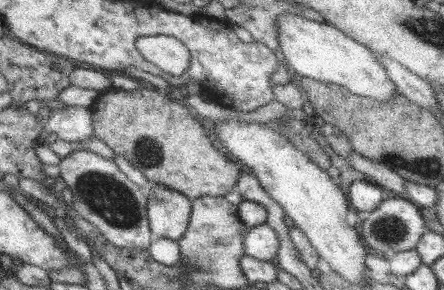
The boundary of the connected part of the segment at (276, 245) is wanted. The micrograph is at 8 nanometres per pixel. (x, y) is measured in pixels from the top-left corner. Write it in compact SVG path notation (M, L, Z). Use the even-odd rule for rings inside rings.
M265 223L252 228L246 238L247 252L262 261L277 262L282 240L277 228Z

